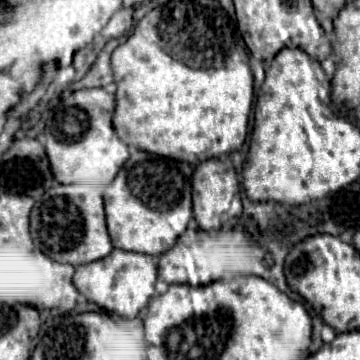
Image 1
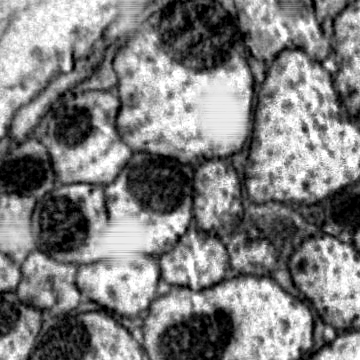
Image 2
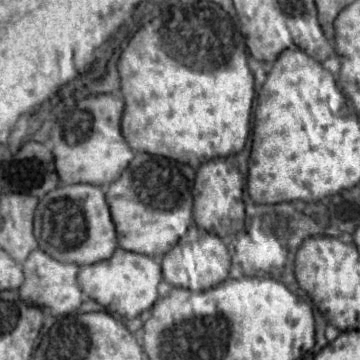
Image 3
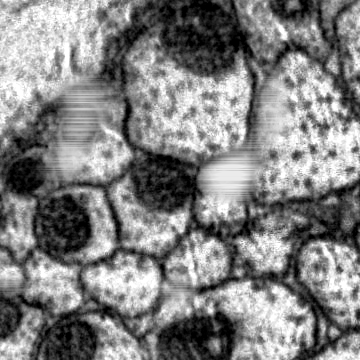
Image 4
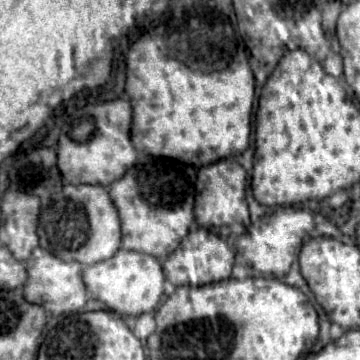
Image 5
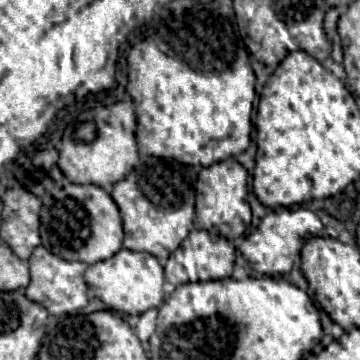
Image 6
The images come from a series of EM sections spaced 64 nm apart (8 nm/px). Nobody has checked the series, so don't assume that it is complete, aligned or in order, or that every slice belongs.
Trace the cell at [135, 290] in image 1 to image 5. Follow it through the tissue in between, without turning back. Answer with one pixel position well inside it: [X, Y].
[130, 283]

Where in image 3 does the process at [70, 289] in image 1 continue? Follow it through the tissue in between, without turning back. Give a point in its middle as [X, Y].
[53, 287]

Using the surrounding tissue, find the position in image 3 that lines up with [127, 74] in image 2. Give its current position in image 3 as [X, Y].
[127, 74]

